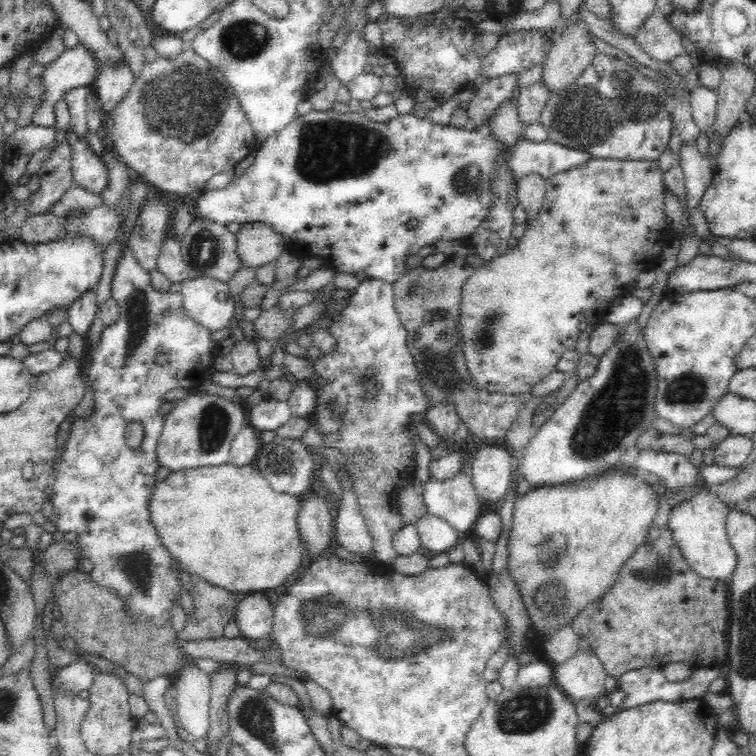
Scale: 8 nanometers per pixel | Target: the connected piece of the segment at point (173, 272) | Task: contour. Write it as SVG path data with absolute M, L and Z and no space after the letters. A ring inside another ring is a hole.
M166 236L157 260L156 270L168 277L170 283L182 283L190 278L181 253L181 243L176 237Z

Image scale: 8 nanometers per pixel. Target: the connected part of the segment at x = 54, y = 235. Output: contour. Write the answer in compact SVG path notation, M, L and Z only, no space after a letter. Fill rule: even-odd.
M51 212L40 215L30 215L21 227L20 240L25 243L45 243L63 237L64 218Z

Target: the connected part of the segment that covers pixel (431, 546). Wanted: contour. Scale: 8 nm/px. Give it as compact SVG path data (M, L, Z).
M427 512L415 525L422 546L432 552L446 553L457 544L457 530L433 514Z

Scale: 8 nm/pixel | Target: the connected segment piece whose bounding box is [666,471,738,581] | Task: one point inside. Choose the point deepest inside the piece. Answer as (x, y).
(698, 525)

